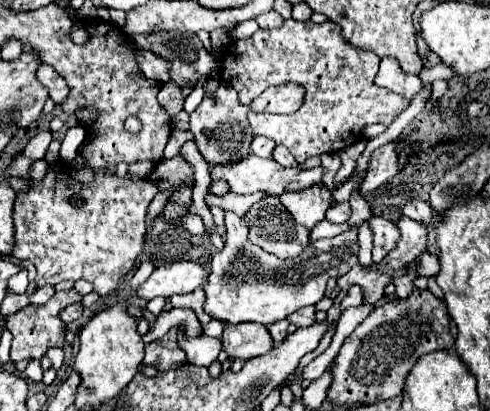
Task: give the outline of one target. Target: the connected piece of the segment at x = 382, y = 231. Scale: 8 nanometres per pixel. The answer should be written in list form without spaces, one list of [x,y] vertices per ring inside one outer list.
[[[378,216],[370,218],[370,228],[374,232],[372,260],[378,264],[378,262],[382,262],[382,258],[388,252],[392,252],[396,248],[398,238],[400,238],[400,230],[390,220],[384,220],[384,218],[378,218]]]

